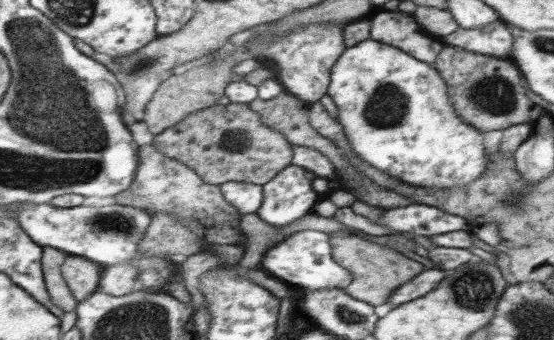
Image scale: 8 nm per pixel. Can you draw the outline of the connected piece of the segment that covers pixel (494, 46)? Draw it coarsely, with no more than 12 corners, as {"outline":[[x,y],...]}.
{"outline":[[500,20],[473,30],[458,26],[449,46],[509,60],[513,36]]}

